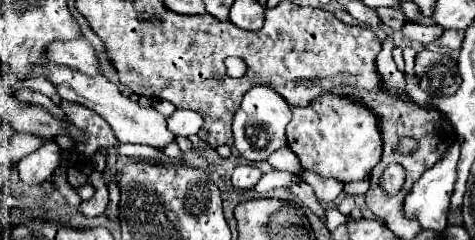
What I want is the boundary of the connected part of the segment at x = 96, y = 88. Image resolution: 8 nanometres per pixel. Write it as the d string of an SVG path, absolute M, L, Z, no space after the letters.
M48 63L48 75L46 75L56 87L58 87L58 95L66 101L74 101L80 103L92 111L96 111L100 117L104 117L108 121L108 125L112 127L112 131L116 133L119 144L108 148L106 156L106 167L103 172L104 180L108 186L110 179L116 179L118 170L116 166L118 149L124 143L142 143L142 145L152 145L158 149L168 147L174 141L174 135L168 131L166 127L166 117L162 117L154 107L140 107L136 101L132 101L130 97L124 97L118 89L116 83L112 83L108 77L104 75L96 75L96 77L86 77L80 71L74 71L66 65L58 65L58 63Z

